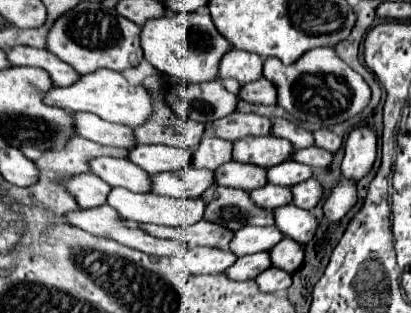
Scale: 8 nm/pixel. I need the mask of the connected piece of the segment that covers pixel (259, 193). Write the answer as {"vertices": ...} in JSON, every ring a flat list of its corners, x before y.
{"vertices":[[267,184,265,188,257,188,251,194,251,200,261,206,261,208,267,208,267,210,275,210,279,206,285,206,285,204,291,204,293,202,293,194,289,188,281,188,281,186,275,186,275,184]]}

